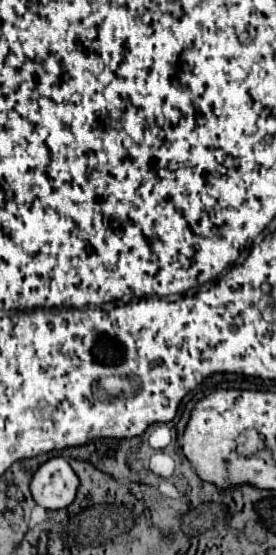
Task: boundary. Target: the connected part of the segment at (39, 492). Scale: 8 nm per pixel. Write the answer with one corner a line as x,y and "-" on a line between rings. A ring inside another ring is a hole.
51,457
35,471
29,489
37,505
59,510
73,503
79,484
79,478
63,457

